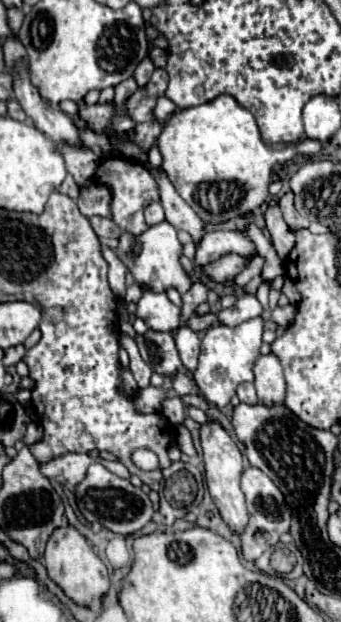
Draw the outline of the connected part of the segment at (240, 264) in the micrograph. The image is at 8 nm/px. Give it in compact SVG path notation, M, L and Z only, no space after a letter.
M226 253L226 257L220 257L218 261L204 265L200 269L200 273L210 277L216 283L226 283L226 281L234 279L244 267L246 267L246 263L242 257L238 257L236 253Z

